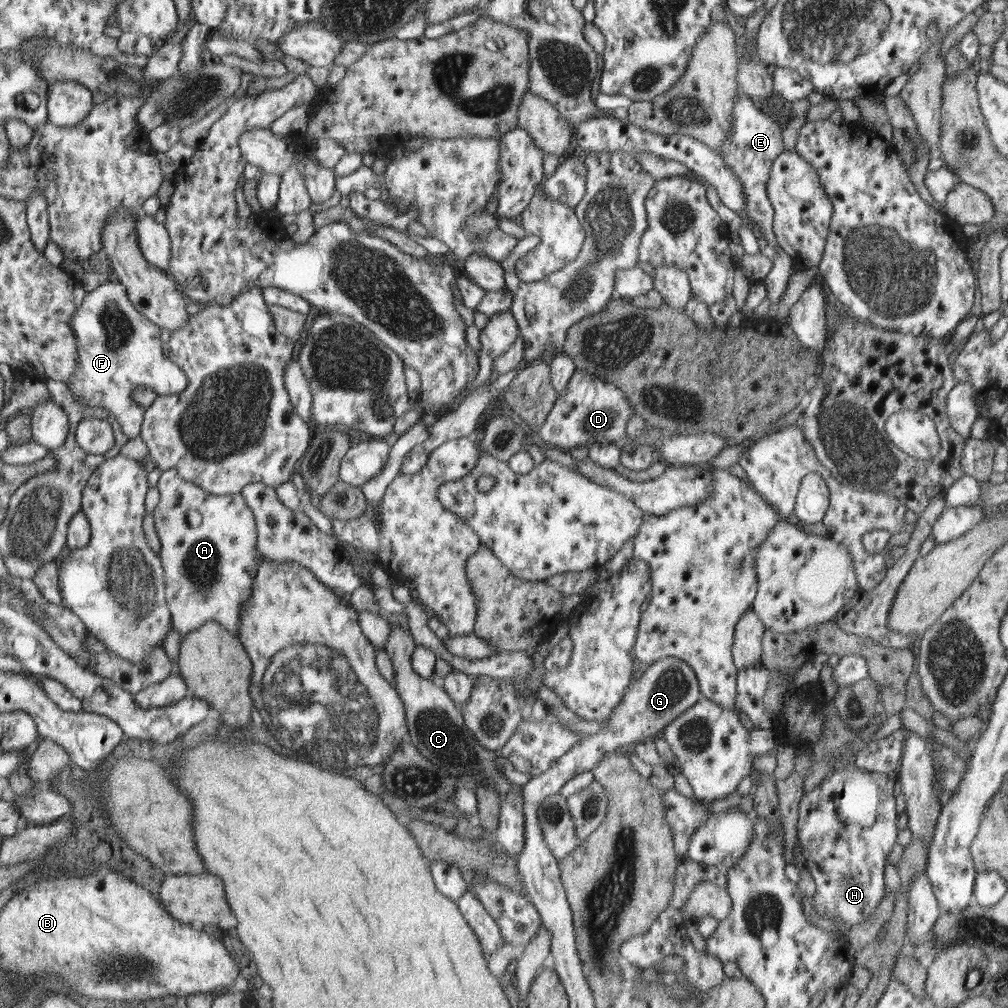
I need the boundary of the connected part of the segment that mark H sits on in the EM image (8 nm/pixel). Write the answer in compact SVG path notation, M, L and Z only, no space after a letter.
M842 770L836 774L830 773L815 789L801 798L799 804L799 819L797 823L797 836L799 837L799 846L805 858L805 867L810 871L814 882L816 882L816 894L813 896L816 910L825 918L841 918L844 922L859 924L868 915L872 914L876 906L882 900L885 894L884 868L887 863L886 856L892 850L892 846L897 842L897 834L900 829L897 827L898 813L896 812L896 797L894 797L894 784L896 780L893 775L881 772L870 772L859 770Z

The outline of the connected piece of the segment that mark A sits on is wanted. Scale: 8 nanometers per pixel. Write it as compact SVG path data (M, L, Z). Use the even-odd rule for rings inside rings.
M175 468L162 472L157 488L160 500L152 513L161 539L158 555L165 571L165 596L172 612L173 627L180 638L186 638L190 632L200 630L200 626L204 626L206 622L218 622L220 626L239 636L241 612L250 602L260 564L256 515L241 493L215 496L182 478Z

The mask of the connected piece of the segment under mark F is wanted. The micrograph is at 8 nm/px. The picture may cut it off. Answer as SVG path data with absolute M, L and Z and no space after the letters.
M115 278L87 292L85 301L81 302L75 314L72 327L77 337L78 364L72 378L65 383L78 403L90 408L102 407L106 412L118 418L126 435L135 438L140 434L140 424L143 422L142 420L128 420L128 408L132 408L130 406L132 390L140 384L148 384L158 395L182 392L188 384L185 371L177 363L164 356L162 342L160 342L160 328L157 323L146 318L133 305L126 287Z

